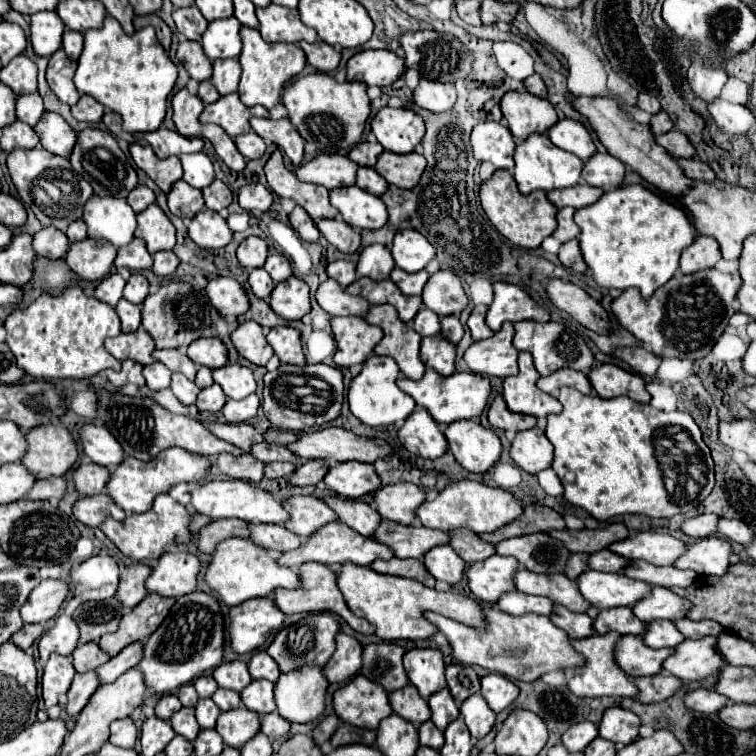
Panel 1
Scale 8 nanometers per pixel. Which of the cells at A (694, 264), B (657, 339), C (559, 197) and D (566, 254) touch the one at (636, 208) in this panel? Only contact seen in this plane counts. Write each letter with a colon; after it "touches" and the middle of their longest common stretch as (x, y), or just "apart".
A: touches (682, 252)
B: touches (653, 293)
C: touches (593, 203)
D: touches (582, 255)

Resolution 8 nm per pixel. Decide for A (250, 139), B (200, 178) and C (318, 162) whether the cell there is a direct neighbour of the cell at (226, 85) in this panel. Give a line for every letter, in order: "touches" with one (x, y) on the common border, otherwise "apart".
A: apart
B: apart
C: apart

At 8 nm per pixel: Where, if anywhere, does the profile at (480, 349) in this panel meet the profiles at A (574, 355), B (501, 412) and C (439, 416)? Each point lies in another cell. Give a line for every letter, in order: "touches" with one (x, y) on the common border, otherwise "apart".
A: touches (512, 339)
B: apart
C: touches (478, 374)

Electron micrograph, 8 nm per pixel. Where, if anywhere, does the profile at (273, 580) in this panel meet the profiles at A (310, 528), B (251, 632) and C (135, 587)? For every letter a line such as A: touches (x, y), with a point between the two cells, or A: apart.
A: apart
B: touches (250, 599)
C: apart

